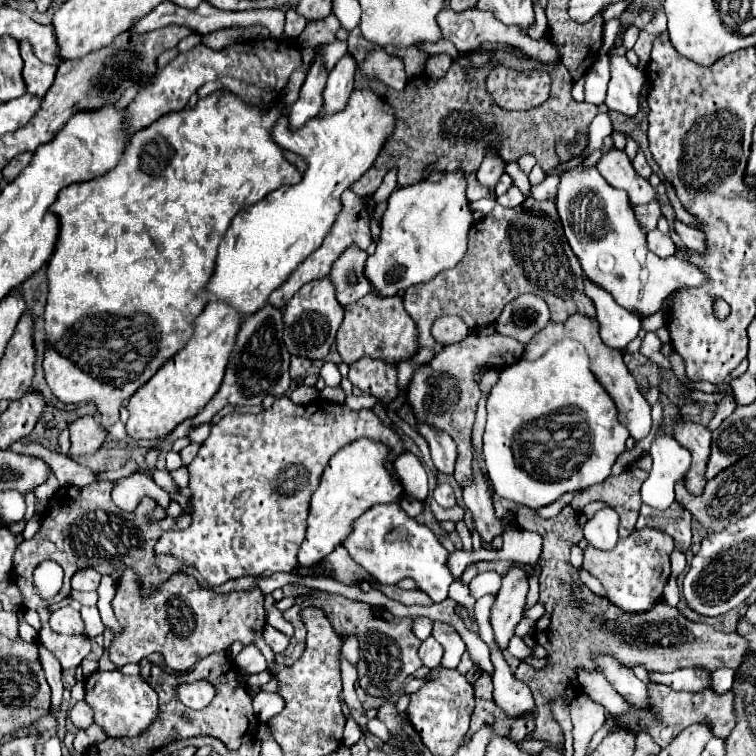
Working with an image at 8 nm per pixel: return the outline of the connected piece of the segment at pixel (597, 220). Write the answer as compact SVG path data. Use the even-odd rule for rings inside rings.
M578 166L562 172L556 206L564 234L584 274L594 284L608 290L620 306L636 310L640 316L650 316L662 308L670 292L686 286L702 286L706 282L706 274L690 266L690 262L676 256L658 258L648 250L646 232L638 226L626 192L612 188L596 168L582 170L582 166Z

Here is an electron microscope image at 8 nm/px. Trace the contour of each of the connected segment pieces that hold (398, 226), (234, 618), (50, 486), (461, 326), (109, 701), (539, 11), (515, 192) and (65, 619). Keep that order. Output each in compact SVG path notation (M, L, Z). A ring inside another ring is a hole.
M462 168L446 172L438 182L422 180L412 186L396 188L392 196L388 198L388 208L382 218L382 232L378 238L376 252L368 256L366 260L366 278L372 282L372 286L384 294L392 296L398 290L406 290L408 286L416 286L422 282L430 282L430 278L436 278L442 270L454 268L468 250L468 234L470 226L474 224L474 212L470 208L470 202L466 198L466 172Z
M126 570L116 586L116 598L112 600L114 614L124 630L110 646L110 660L118 668L128 662L140 662L150 652L160 652L172 670L188 670L198 660L228 648L236 640L244 644L254 642L262 650L266 662L274 662L272 648L262 640L264 594L260 590L216 594L208 588L200 588L192 576L174 574L168 582L158 586L150 598L144 598L136 582L134 572ZM242 626L256 626L260 630Z
M50 472L48 474L48 478L46 478L46 482L42 482L40 486L36 486L34 488L34 494L36 494L36 498L38 498L38 512L42 512L44 510L44 506L46 506L46 500L50 500L54 494L56 494L56 490L60 488L60 484L58 484L58 480L56 480L56 476Z
M444 316L438 318L432 326L432 336L436 338L436 342L440 346L448 346L448 344L456 344L462 338L468 336L468 326L462 322L462 318L458 316Z
M96 670L86 680L86 702L94 710L94 722L108 736L140 736L158 716L158 694L140 678L124 676L118 670Z
M534 4L534 14L536 14L536 24L530 30L530 38L538 40L538 38L544 38L548 34L548 18L544 14L544 8L538 4Z
M512 186L504 196L500 196L500 198L496 198L502 206L518 206L518 204L522 204L524 202L524 194L520 192L520 188L518 186Z
M62 606L50 616L50 626L58 634L74 634L74 636L84 636L84 620L78 610L70 606Z

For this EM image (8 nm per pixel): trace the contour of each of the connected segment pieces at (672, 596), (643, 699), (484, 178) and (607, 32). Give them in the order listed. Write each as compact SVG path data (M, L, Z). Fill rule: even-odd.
M670 578L664 586L664 600L670 604L670 606L676 606L678 604L678 584L674 578Z
M598 656L596 664L600 672L614 684L614 688L638 710L650 710L650 698L648 698L648 686L636 678L636 674L630 668L624 668L618 664L612 656Z
M488 150L486 158L482 160L482 166L478 168L478 182L490 190L494 190L498 178L506 172L506 160L496 152L496 150Z
M614 18L604 25L602 46L599 54L607 54L613 46L616 35L619 31L619 20Z

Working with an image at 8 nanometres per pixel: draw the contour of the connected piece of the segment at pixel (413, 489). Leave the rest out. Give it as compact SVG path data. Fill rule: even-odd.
M402 452L396 460L394 460L394 470L398 474L398 478L402 478L404 490L417 500L423 501L429 495L428 474L422 466L422 462L418 460L416 454L412 452Z

